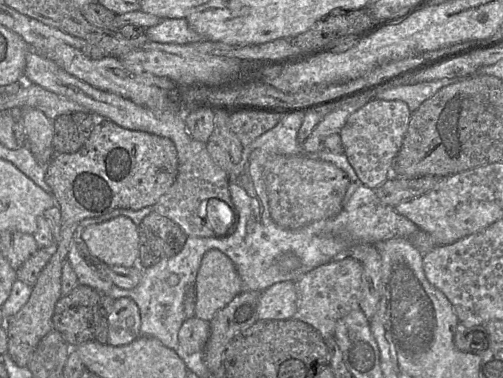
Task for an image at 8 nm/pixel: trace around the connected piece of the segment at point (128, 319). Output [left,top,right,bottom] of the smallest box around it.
[107,298,141,346]

